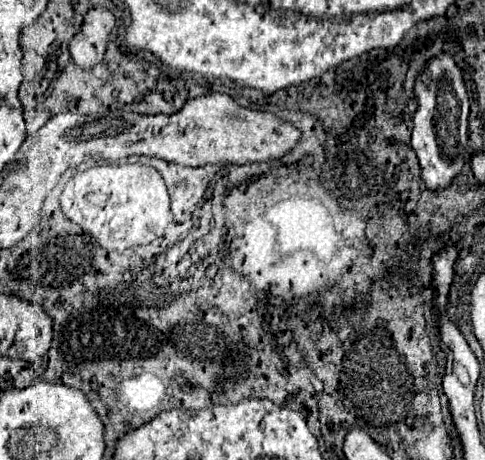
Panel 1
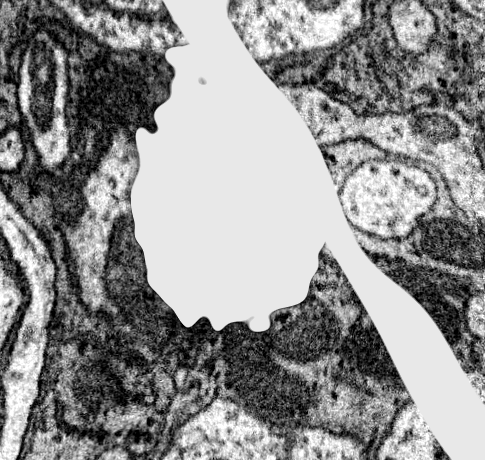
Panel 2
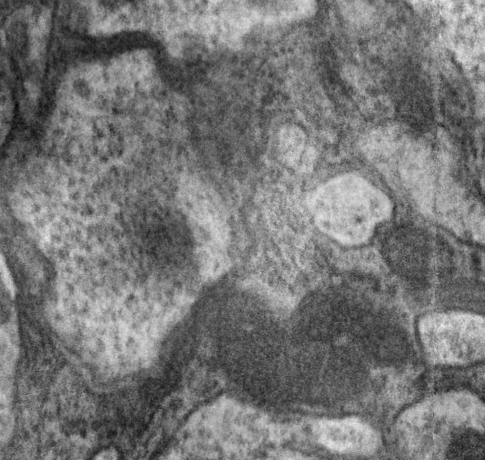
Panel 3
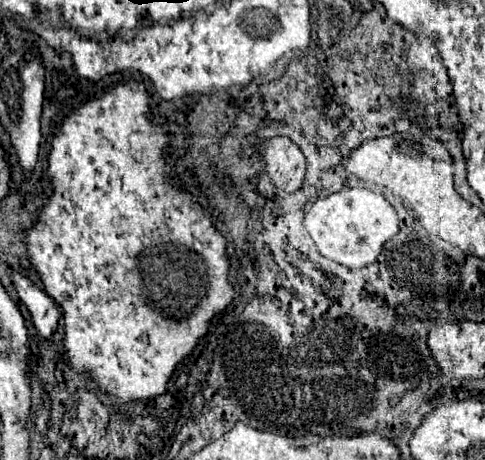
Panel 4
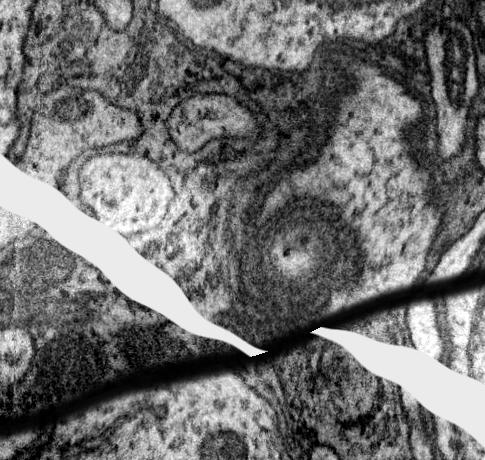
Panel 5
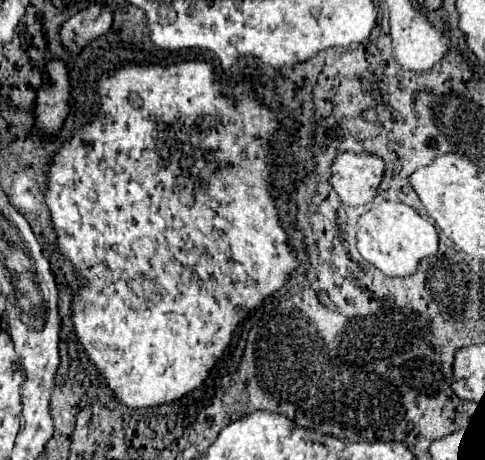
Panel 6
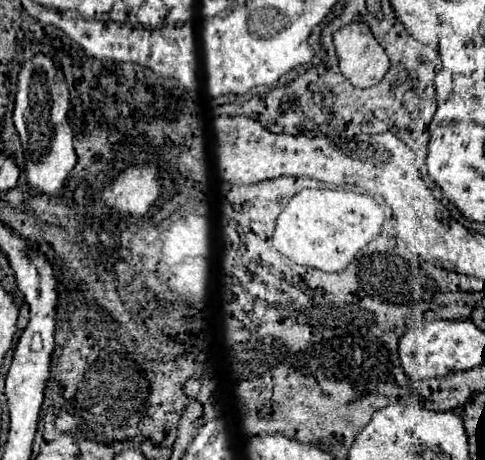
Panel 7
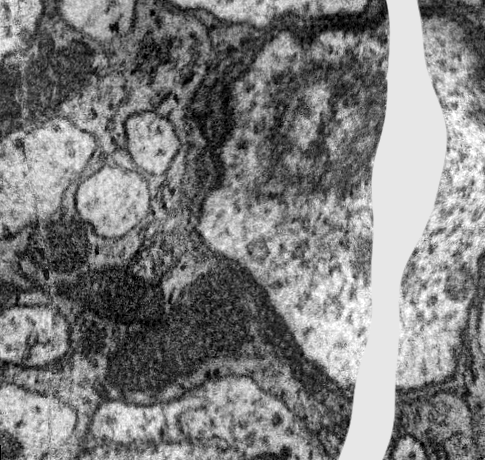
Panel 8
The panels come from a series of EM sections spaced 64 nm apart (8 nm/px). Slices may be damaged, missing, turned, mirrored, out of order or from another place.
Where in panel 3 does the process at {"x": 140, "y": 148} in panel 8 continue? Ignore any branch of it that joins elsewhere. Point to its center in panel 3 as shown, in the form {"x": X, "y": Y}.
{"x": 295, "y": 148}

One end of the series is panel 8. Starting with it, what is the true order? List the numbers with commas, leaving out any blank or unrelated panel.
8, 6, 3, 4, 5, 2, 7, 1

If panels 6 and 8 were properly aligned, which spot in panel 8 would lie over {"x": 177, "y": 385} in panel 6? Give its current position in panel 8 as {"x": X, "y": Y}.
{"x": 331, "y": 355}

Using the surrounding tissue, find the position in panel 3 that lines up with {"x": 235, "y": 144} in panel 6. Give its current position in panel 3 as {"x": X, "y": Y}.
{"x": 185, "y": 125}

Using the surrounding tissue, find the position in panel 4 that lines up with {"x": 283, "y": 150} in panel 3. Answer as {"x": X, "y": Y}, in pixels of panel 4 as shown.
{"x": 283, "y": 174}

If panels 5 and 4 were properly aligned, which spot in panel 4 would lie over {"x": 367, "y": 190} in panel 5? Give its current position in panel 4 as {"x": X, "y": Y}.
{"x": 110, "y": 225}

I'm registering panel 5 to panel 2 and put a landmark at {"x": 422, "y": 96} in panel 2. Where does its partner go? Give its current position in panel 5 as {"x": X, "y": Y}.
{"x": 95, "y": 80}

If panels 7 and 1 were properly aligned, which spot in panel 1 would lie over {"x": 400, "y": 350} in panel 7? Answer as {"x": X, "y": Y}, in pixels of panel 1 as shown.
{"x": 51, "y": 331}

